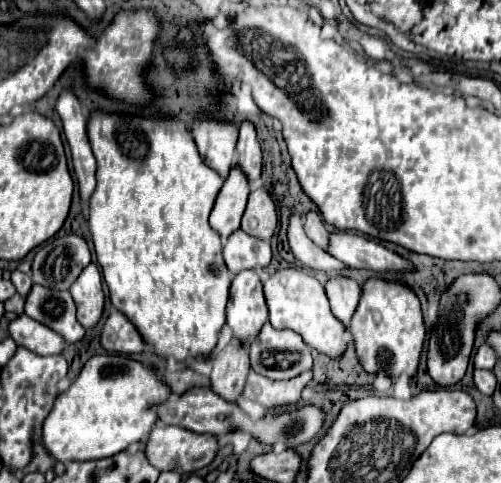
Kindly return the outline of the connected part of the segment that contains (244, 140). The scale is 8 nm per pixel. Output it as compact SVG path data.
M243 122L239 126L239 142L237 142L237 166L243 170L249 182L261 178L261 148L255 136L255 128L251 122Z

